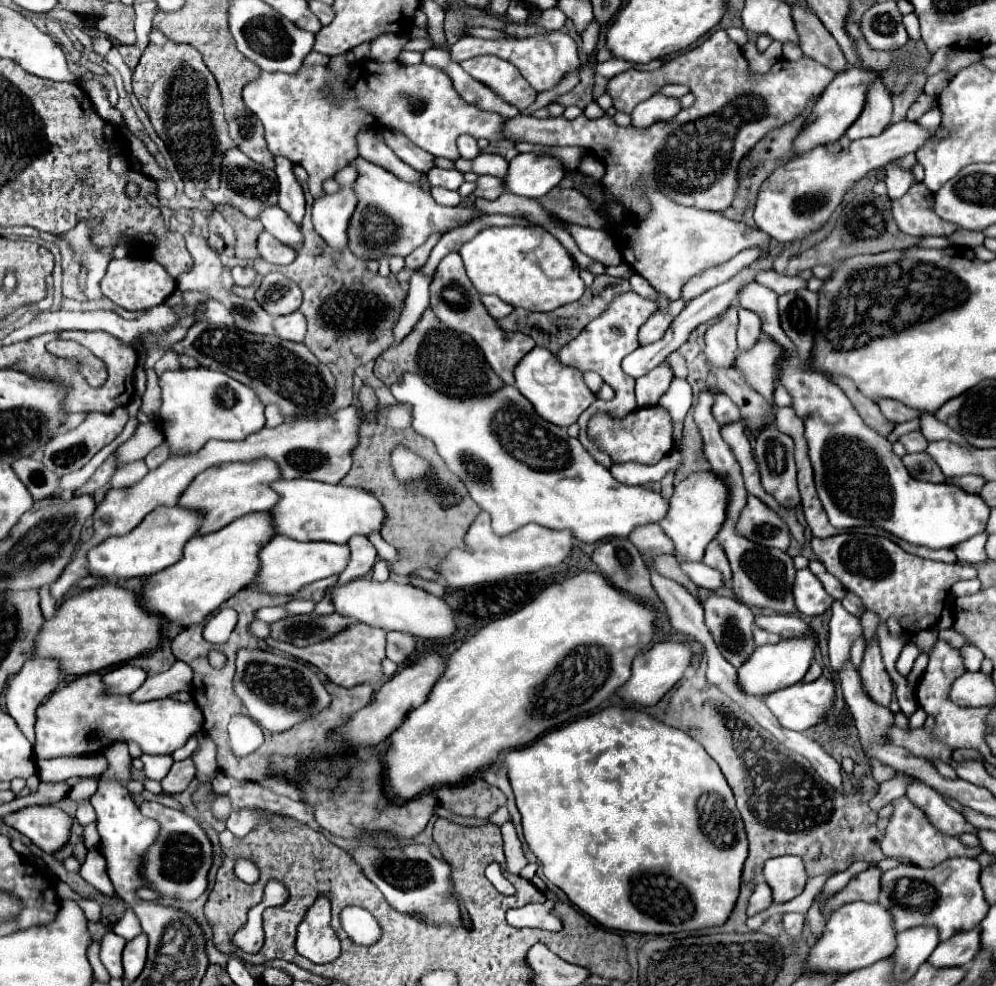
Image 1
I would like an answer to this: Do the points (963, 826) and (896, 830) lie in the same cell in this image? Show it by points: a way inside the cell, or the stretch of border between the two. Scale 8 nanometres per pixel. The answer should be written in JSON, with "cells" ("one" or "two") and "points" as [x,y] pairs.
{"cells":"two","points":[[912,802],[919,806],[919,809],[922,809],[927,814],[927,817],[934,822],[935,827],[938,827],[943,833],[959,836]]}

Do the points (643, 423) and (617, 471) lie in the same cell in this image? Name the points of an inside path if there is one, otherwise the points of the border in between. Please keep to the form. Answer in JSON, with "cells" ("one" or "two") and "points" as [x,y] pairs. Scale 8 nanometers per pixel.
{"cells":"two","points":[[613,464],[633,462],[653,466],[659,463],[659,461],[663,457],[665,457],[665,455],[667,455],[667,453],[675,451]]}

